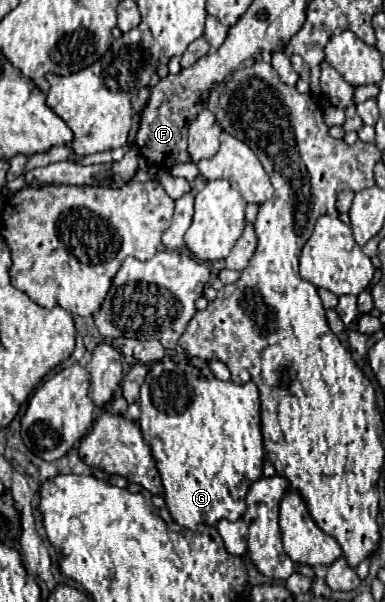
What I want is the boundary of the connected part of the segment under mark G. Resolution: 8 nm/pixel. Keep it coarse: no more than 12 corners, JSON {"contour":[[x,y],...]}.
{"contour":[[170,356],[140,428],[172,518],[236,522],[262,478],[260,396]]}

